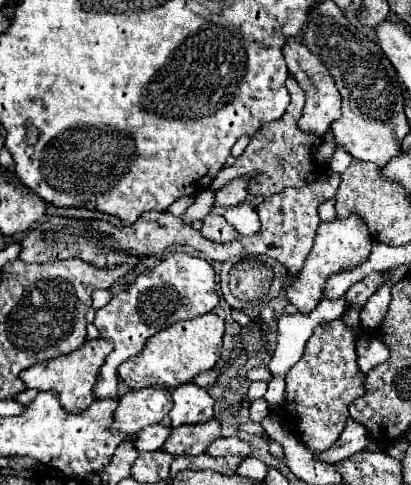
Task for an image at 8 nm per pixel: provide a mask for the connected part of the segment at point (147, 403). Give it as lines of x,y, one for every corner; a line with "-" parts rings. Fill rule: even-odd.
163,386
129,390
119,398
113,430
125,432
129,436
137,434
145,426
159,424
169,414
171,406
171,392

